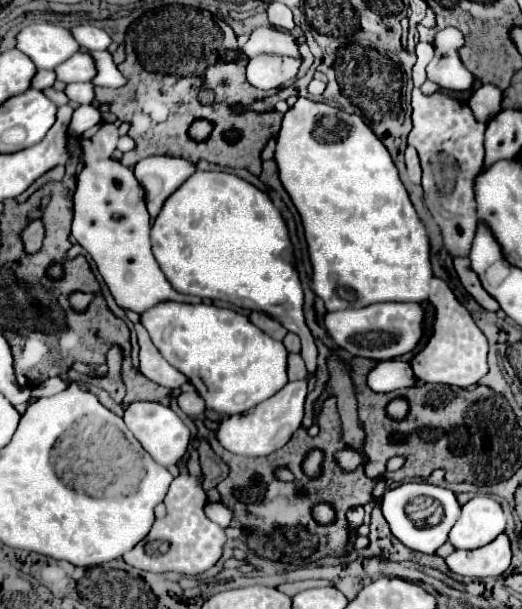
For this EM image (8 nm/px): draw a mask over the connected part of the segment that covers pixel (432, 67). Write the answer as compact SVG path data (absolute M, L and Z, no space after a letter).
M452 27L440 31L434 41L434 59L428 63L428 81L436 83L440 89L466 91L472 87L475 77L462 65L458 49L464 39Z

